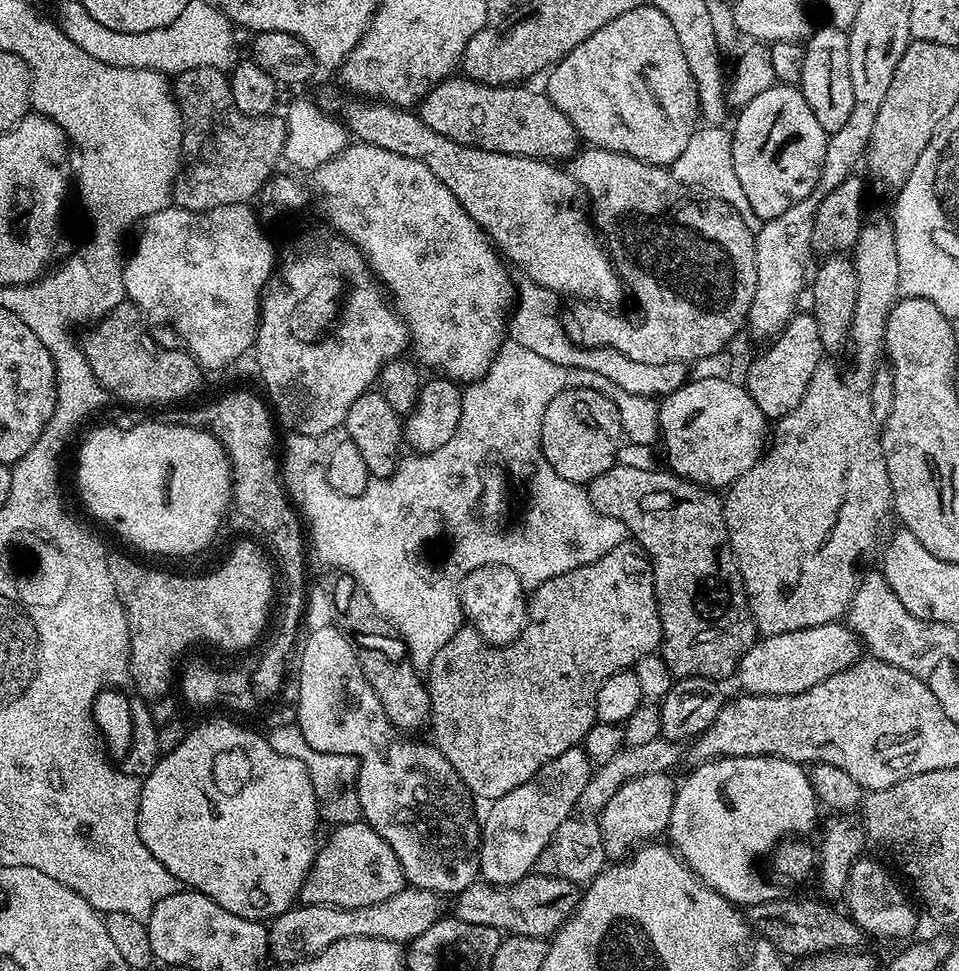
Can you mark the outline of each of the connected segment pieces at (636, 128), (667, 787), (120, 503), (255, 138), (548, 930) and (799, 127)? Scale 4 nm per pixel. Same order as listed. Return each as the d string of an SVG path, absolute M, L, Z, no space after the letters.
M654 6L635 8L626 14L622 14L622 18L614 18L614 22L602 26L597 32L590 34L590 38L586 38L581 44L574 46L569 53L566 53L554 65L551 71L547 73L547 76L547 96L574 122L574 126L580 131L581 137L589 145L598 148L609 148L612 152L625 152L627 156L632 156L635 160L641 160L647 164L671 166L679 158L679 155L682 154L682 150L686 149L687 142L689 142L691 136L698 129L696 119L699 121L702 116L700 99L696 89L696 79L686 62L686 54L682 54L682 46L678 46L678 34L674 34L674 26L670 26L670 18L666 18L666 14Z
M667 772L658 774L642 774L614 794L610 802L606 802L604 809L598 813L598 823L601 828L602 846L605 847L607 859L619 862L633 850L641 847L645 842L652 842L659 834L667 833L670 814L674 810L677 781Z
M136 424L133 428L100 428L84 440L80 448L80 461L76 464L76 484L80 487L80 496L84 504L105 524L113 528L122 539L144 552L157 552L160 556L188 556L191 552L200 552L212 540L212 535L220 528L220 519L224 511L230 508L232 500L232 466L224 448L210 433L202 428L190 428L186 424Z
M234 95L228 96L228 108L224 104L212 104L212 100L204 100L204 108L196 104L196 100L188 100L188 108L180 108L180 114L189 125L204 131L204 141L200 144L200 152L187 153L186 163L176 173L176 181L172 183L171 203L178 208L191 212L207 212L209 208L217 208L223 204L242 204L259 197L260 189L266 181L273 179L277 171L276 163L281 163L284 155L283 139L278 138L278 124L264 116L247 116L235 105Z
M529 874L523 876L518 882L503 886L489 884L487 880L479 878L472 885L454 896L454 902L456 902L454 916L455 919L461 920L462 922L470 922L474 926L495 928L504 934L548 938L559 932L560 927L576 911L576 908L580 905L581 895L581 889L574 881L568 881L564 876L559 874L555 876Z
M775 83L770 90L762 90L745 108L739 109L736 129L730 132L733 148L734 171L738 176L743 193L761 222L778 218L782 210L790 210L794 202L802 202L814 190L826 158L829 133L818 126L818 118L810 110L799 87Z

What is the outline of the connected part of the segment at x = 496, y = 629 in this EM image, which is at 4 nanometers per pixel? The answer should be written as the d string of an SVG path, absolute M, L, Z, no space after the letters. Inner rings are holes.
M491 564L468 572L461 580L461 604L465 619L492 647L512 644L528 621L528 596L514 570Z

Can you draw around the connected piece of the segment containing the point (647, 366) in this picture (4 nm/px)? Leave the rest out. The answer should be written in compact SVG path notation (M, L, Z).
M527 278L517 279L514 284L514 307L510 312L511 339L526 346L526 350L534 350L534 354L547 358L549 362L558 362L558 366L592 368L593 372L610 378L630 394L663 398L688 383L689 365L683 360L665 364L636 362L634 358L628 358L626 354L607 346L589 350L577 344L562 323L562 308L560 312L556 300L558 300L557 293L551 292L550 289L538 286L533 280Z

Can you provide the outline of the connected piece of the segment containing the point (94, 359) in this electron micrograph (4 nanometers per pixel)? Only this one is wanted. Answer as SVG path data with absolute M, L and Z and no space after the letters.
M125 300L119 303L103 319L93 323L80 340L84 359L91 366L93 374L101 385L108 389L111 395L116 395L132 404L166 404L176 402L194 393L202 382L203 369L199 367L196 359L187 352L187 349L170 348L158 344L145 326L143 312L136 303Z

